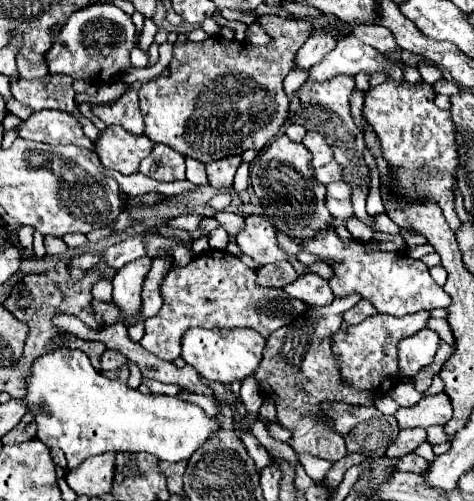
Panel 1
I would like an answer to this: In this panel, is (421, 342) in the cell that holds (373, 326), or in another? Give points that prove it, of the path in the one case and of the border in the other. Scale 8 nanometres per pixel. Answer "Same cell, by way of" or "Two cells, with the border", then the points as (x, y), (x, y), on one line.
Two cells, with the border (403, 380), (402, 374), (398, 369), (398, 343), (402, 339), (405, 339), (406, 337), (413, 337), (422, 329), (427, 328)

